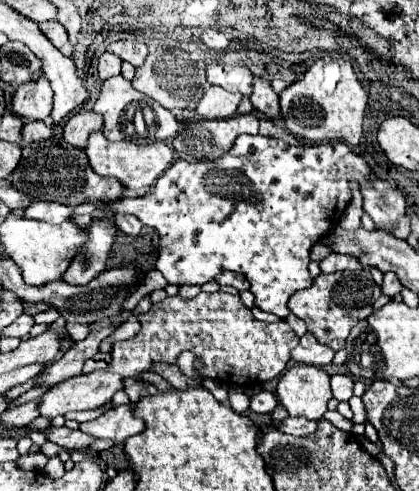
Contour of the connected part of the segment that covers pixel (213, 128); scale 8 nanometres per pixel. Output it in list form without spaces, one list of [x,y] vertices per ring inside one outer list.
[[[252,113],[228,119],[192,121],[174,139],[174,149],[186,161],[214,161],[228,151],[242,133],[258,133],[258,117]]]

